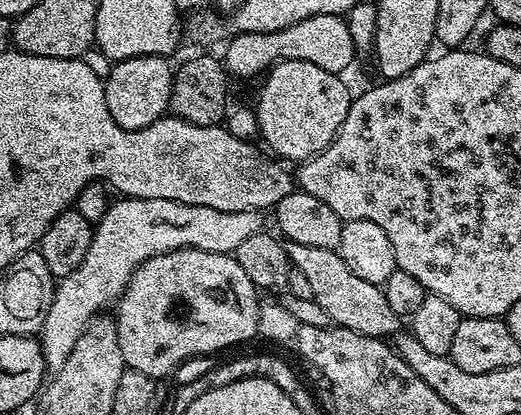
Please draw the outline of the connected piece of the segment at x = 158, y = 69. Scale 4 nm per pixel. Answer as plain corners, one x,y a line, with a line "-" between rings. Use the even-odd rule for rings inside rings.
151,54
150,56
138,56
127,58
115,63
109,72
108,78
103,79
106,92
106,108
110,108
110,116
114,116
114,124
118,124
124,130
141,130
147,126
156,126
169,113
168,101
172,91
173,63
168,63
167,57

